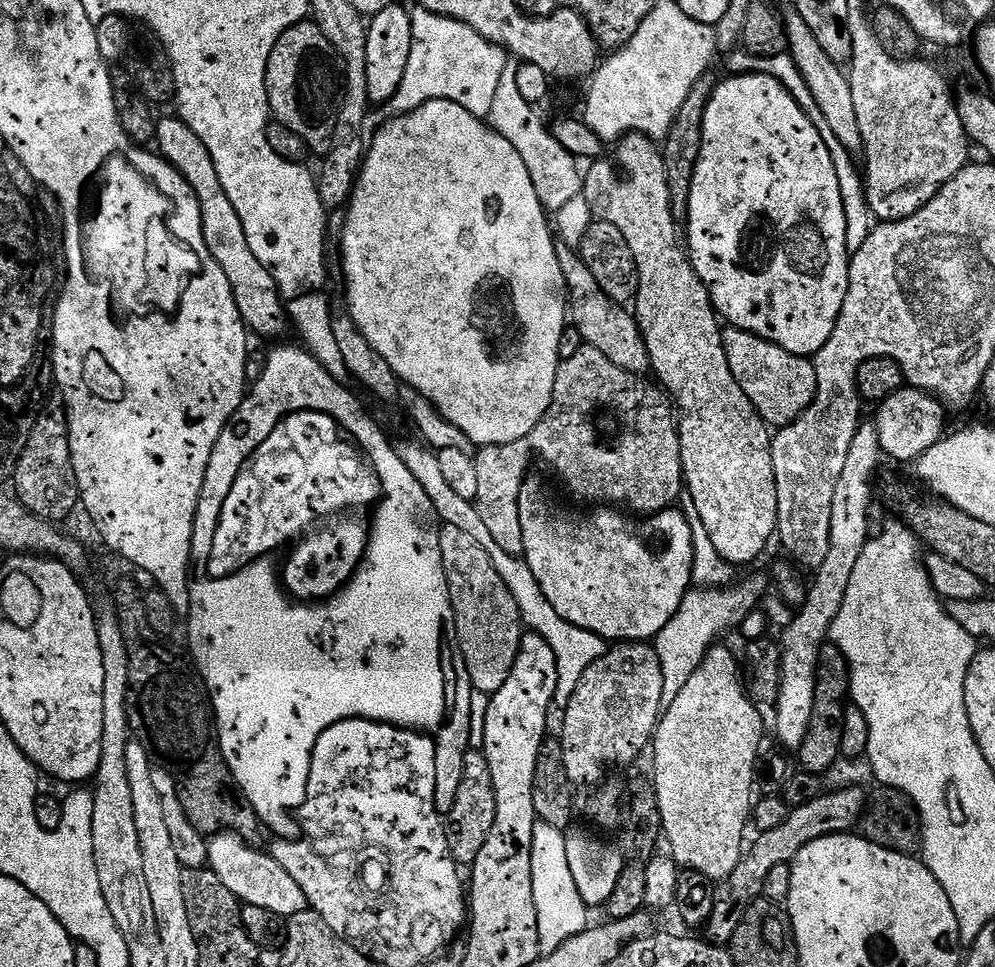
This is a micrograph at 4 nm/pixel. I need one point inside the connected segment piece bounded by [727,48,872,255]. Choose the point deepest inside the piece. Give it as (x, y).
(781, 67)

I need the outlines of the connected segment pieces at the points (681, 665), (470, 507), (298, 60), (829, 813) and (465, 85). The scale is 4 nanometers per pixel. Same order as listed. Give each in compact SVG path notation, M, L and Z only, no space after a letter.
M687 509L685 516L690 522L691 534L694 538L692 579L693 583L698 586L693 587L685 594L674 618L670 618L670 622L666 622L666 626L662 626L662 630L654 641L656 653L662 662L662 702L665 706L674 702L674 698L678 698L682 686L686 686L688 679L694 675L694 670L698 670L698 666L702 666L708 651L719 641L716 639L726 630L739 629L746 620L746 616L759 609L762 604L760 602L772 588L771 575L767 571L754 572L739 586L726 588L722 592L716 588L699 588L699 584L724 586L733 580L736 570L733 565L726 563L714 548L696 509Z
M397 443L395 450L398 458L402 458L402 462L406 462L406 470L410 470L410 474L414 474L416 481L422 485L422 490L426 490L430 502L434 502L434 510L440 515L441 525L459 526L464 533L474 537L474 542L478 542L478 546L482 546L482 550L486 550L486 554L490 554L490 562L494 562L494 570L498 570L498 574L502 574L502 582L506 582L506 586L510 586L510 594L514 594L514 602L518 602L521 620L531 631L537 632L539 636L546 638L546 642L550 642L550 650L554 650L554 658L558 662L558 686L554 704L557 709L564 709L570 702L574 690L578 690L578 682L582 682L582 674L586 674L586 670L590 670L594 661L604 656L608 649L607 643L593 632L582 630L561 618L558 610L554 610L554 606L550 606L550 602L546 602L546 594L542 594L527 562L521 557L506 554L506 550L502 550L502 546L498 546L498 542L492 537L488 527L483 524L482 514L478 514L475 503L461 498L447 484L446 477L442 475L442 470L438 467L436 452L423 443L415 443Z
M315 22L290 26L290 30L278 38L266 66L266 94L271 119L294 130L294 134L306 142L309 153L328 153L338 126L338 114L344 105L344 77L344 61Z
M840 788L837 792L828 790L814 798L814 802L792 808L786 820L774 830L759 833L755 837L757 840L753 844L751 841L750 847L741 855L738 866L734 866L728 879L715 885L714 910L706 925L707 939L717 946L731 945L734 930L742 926L746 910L763 897L770 870L774 870L774 866L791 864L803 848L810 846L810 842L818 842L818 838L851 833L860 823L865 803L865 789Z
M419 6L413 7L410 13L413 22L413 46L410 49L409 65L406 67L405 77L398 86L397 93L386 104L387 115L403 116L406 112L418 110L418 106L431 100L449 100L458 102L458 106L466 106L470 114L487 118L490 106L494 106L494 94L498 91L498 82L502 82L502 74L510 63L509 53L499 48L497 44L482 38L473 28L466 26L466 22L439 16Z

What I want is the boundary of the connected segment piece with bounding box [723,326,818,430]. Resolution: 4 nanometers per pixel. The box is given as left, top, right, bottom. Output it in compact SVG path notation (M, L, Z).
M725 327L723 334L726 362L730 362L730 370L738 386L742 386L746 398L750 398L754 410L758 410L765 424L773 429L793 424L816 397L818 374L815 363L807 356L790 354L782 350L782 346L774 346L768 340L740 328Z

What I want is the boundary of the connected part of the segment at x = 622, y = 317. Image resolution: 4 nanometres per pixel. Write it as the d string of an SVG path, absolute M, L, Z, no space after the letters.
M557 243L556 253L558 254L558 266L562 266L562 278L566 289L566 308L570 313L571 327L576 328L578 334L582 334L587 347L602 350L602 354L606 354L606 358L610 358L610 362L614 362L614 366L622 366L622 370L627 372L647 373L651 369L652 362L635 315L625 305L616 304L602 290L602 286L598 286L598 278L594 278L594 274L590 274L590 266L586 266L586 262L581 258L577 249Z

